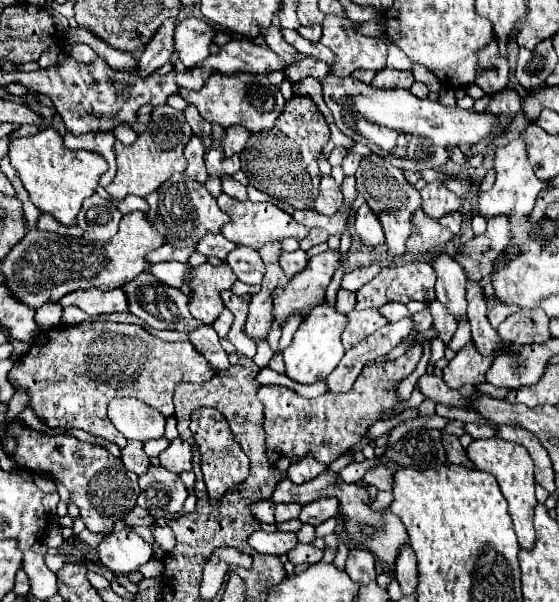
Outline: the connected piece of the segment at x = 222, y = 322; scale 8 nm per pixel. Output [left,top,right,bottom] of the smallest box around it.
[212,309,236,355]

